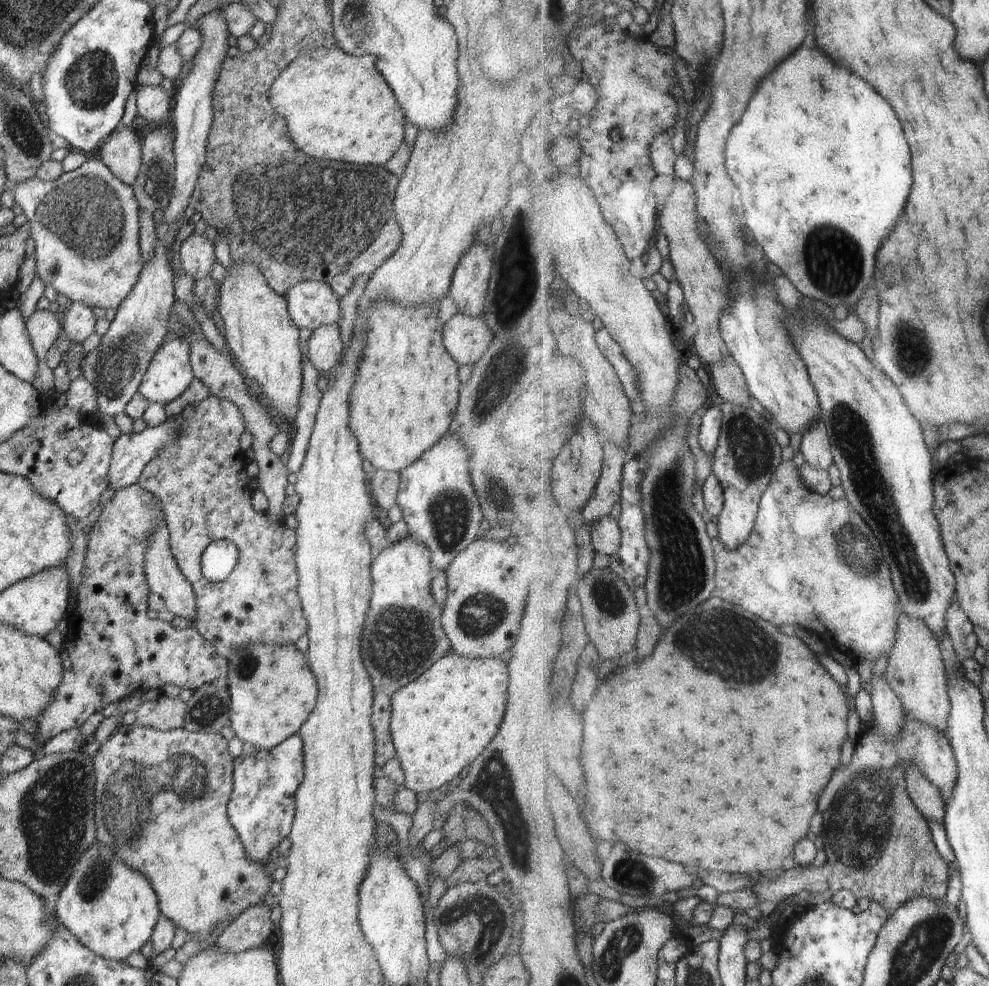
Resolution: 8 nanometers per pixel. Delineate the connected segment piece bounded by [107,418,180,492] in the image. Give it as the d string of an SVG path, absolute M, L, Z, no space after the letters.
M168 418L158 427L147 427L139 433L120 434L115 439L108 469L109 490L119 491L139 481L144 465L179 435L178 418Z

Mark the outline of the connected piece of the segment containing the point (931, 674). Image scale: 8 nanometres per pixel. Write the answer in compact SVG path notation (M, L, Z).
M901 611L897 641L890 654L886 672L889 683L903 700L908 715L947 733L953 705L949 692L950 678L942 644L926 621Z

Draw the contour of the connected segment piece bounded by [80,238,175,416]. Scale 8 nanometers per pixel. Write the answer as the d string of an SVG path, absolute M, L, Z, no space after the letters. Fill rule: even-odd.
M158 238L154 252L149 261L143 263L136 284L117 308L108 331L102 336L98 347L86 354L84 364L80 366L82 376L98 388L97 405L102 413L114 416L125 412L125 406L137 393L152 357L164 344L175 302L175 276L169 265L170 260L169 248Z

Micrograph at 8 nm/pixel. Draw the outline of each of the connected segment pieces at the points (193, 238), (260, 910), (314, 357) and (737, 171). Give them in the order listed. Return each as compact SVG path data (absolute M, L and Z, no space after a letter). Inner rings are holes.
M192 233L183 241L180 250L182 268L195 280L209 276L212 264L216 262L215 245L206 234Z
M263 902L249 906L225 928L215 945L228 953L242 952L254 947L264 947L272 928L271 910Z
M320 325L312 331L305 353L314 368L331 372L342 356L342 338L337 325Z
M800 48L794 56L784 60L774 72L770 72L762 80L743 118L744 120L741 120L731 132L726 152L728 170L735 182L735 209L740 221L752 230L759 245L766 250L768 260L776 262L785 276L806 298L812 297L814 300L822 301L822 305L826 303L826 307L832 308L840 305L856 306L866 294L866 290L874 284L880 248L894 230L896 222L900 220L914 186L912 148L896 110L874 86L868 84L868 80L864 80L856 72L840 66L834 58L826 56L820 50Z

